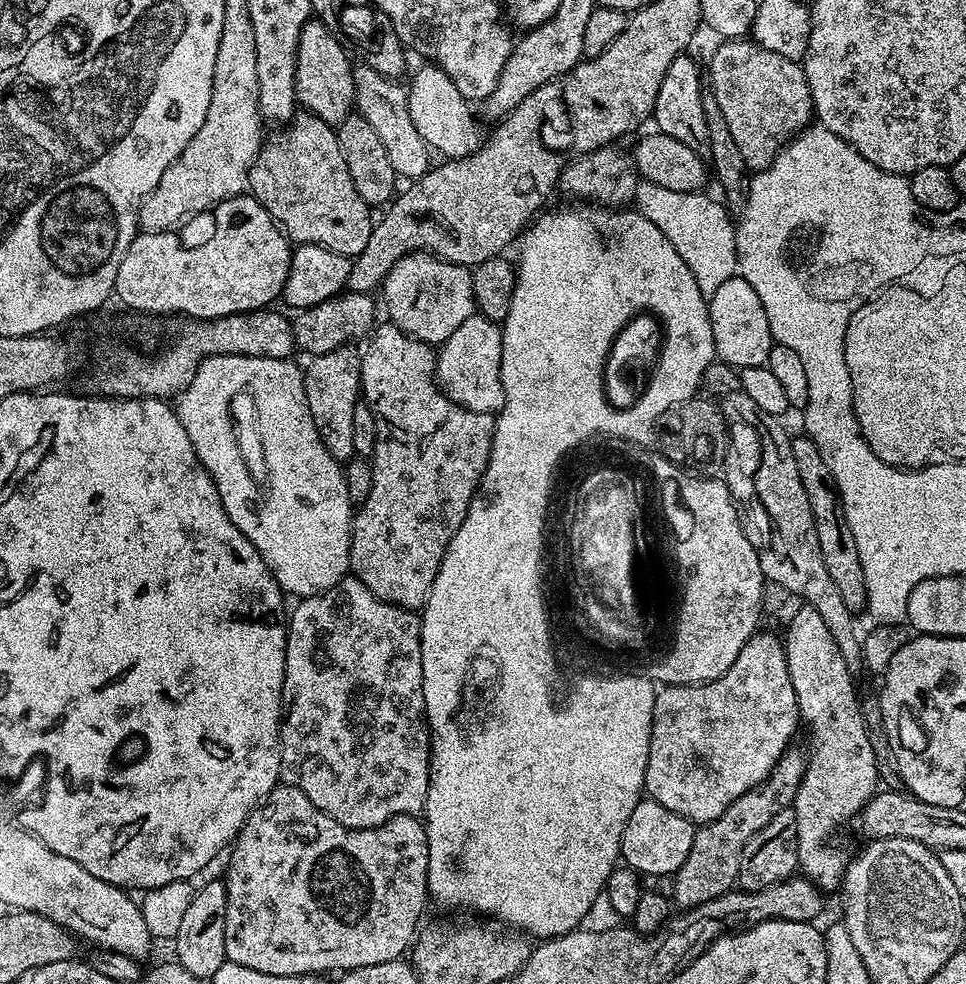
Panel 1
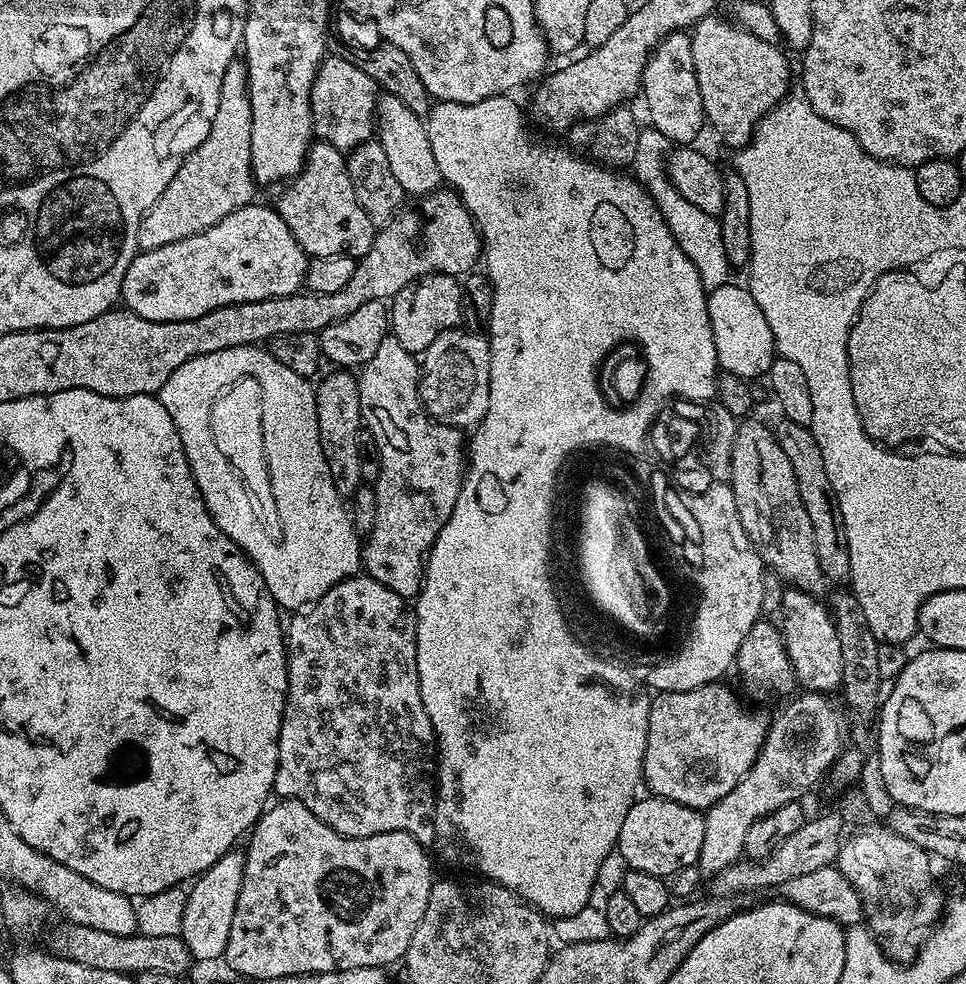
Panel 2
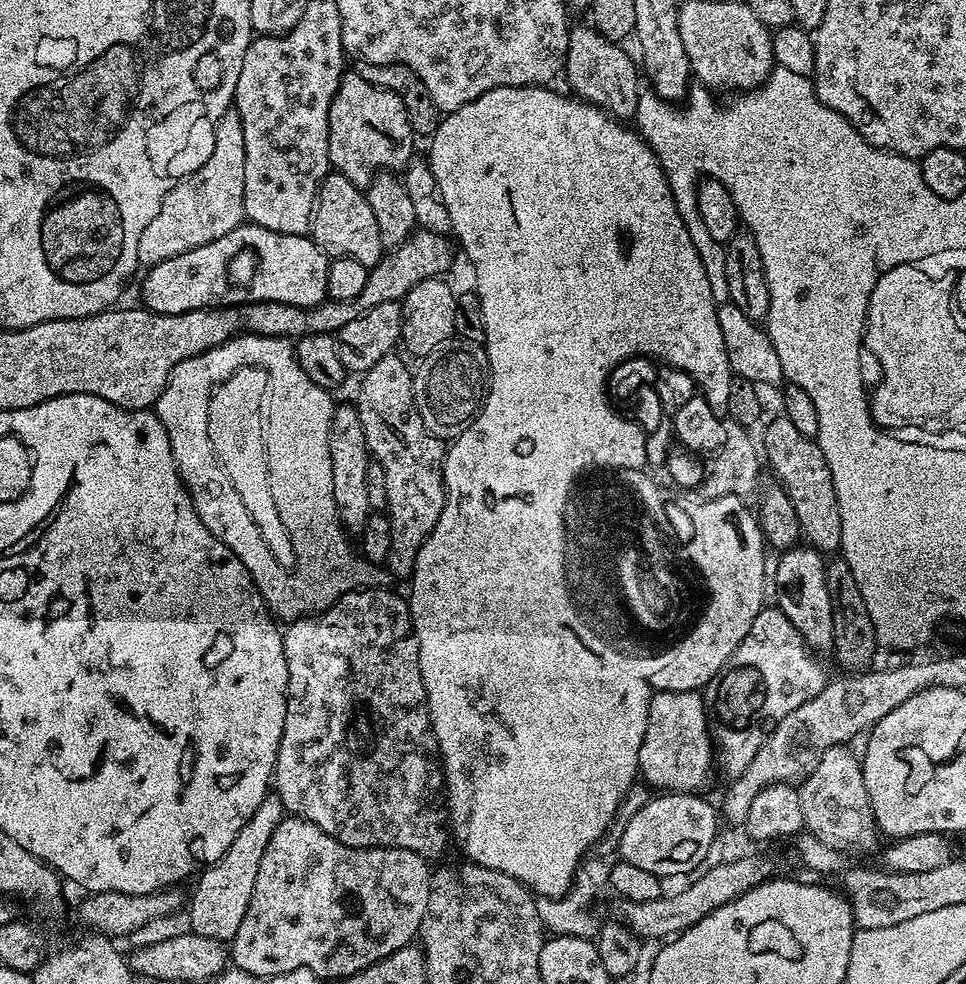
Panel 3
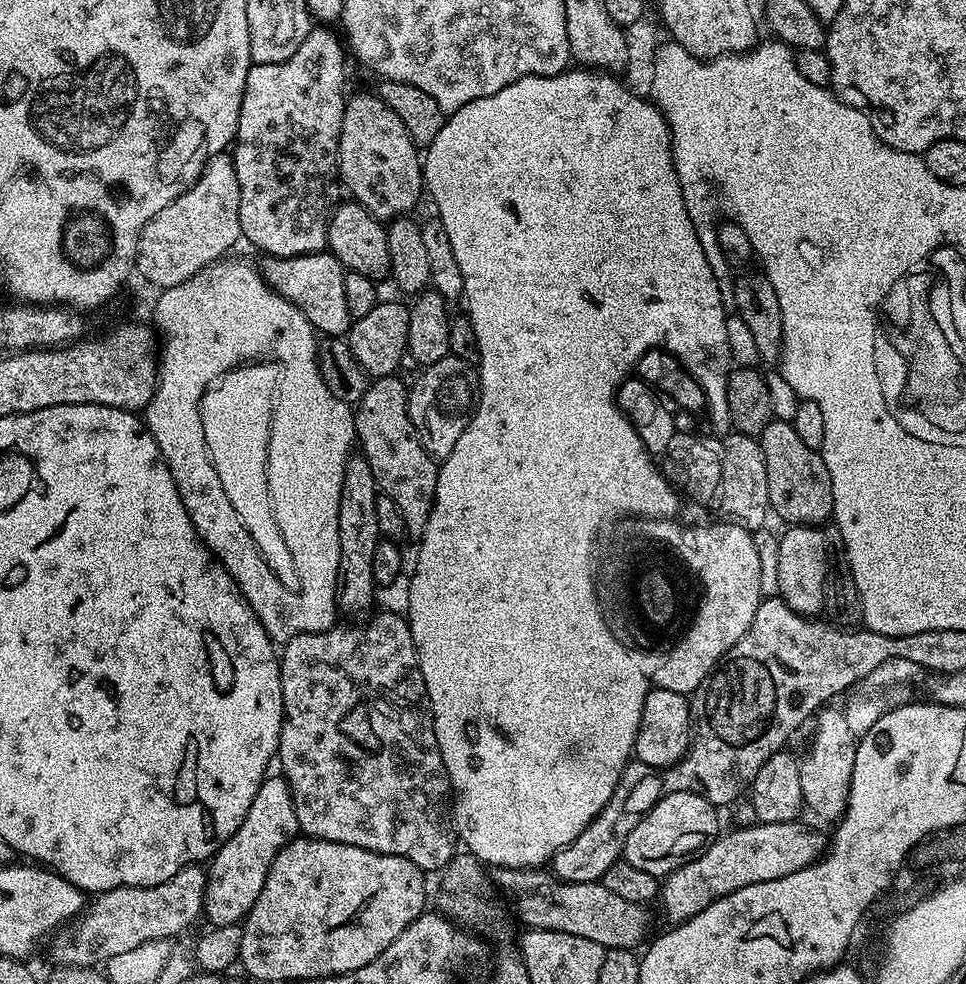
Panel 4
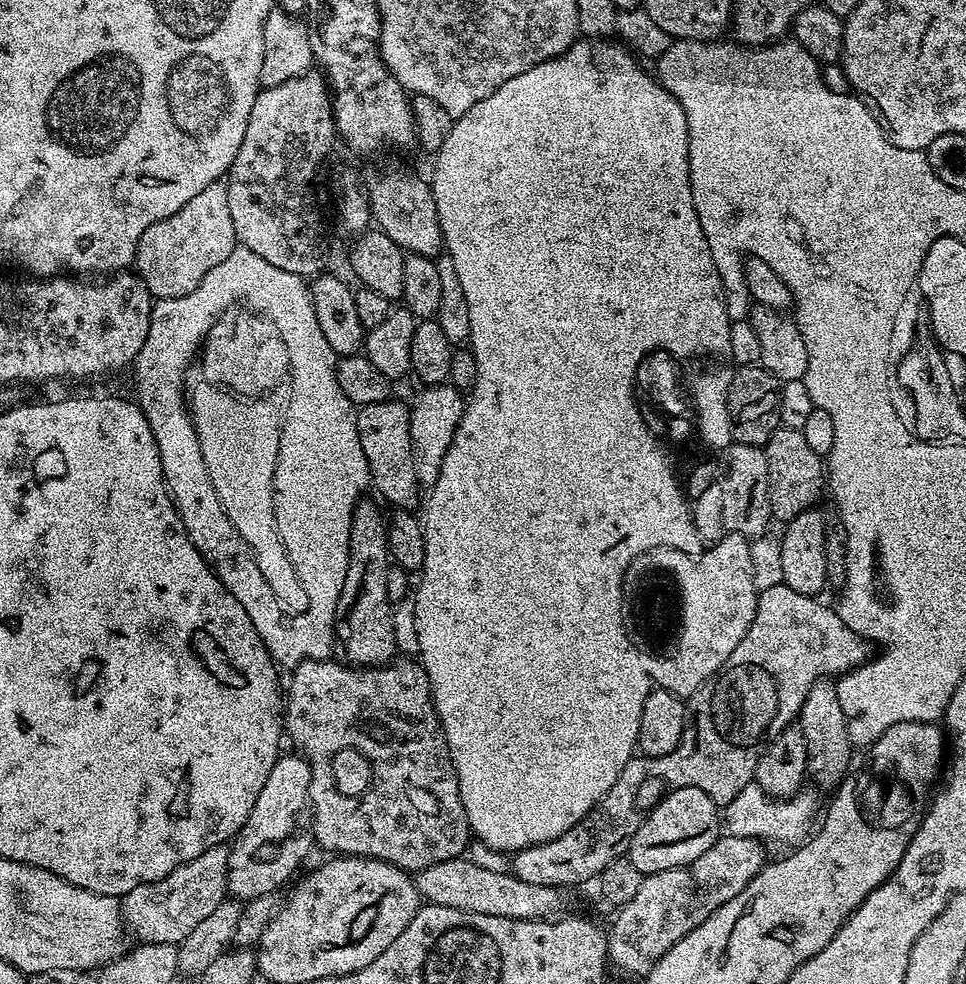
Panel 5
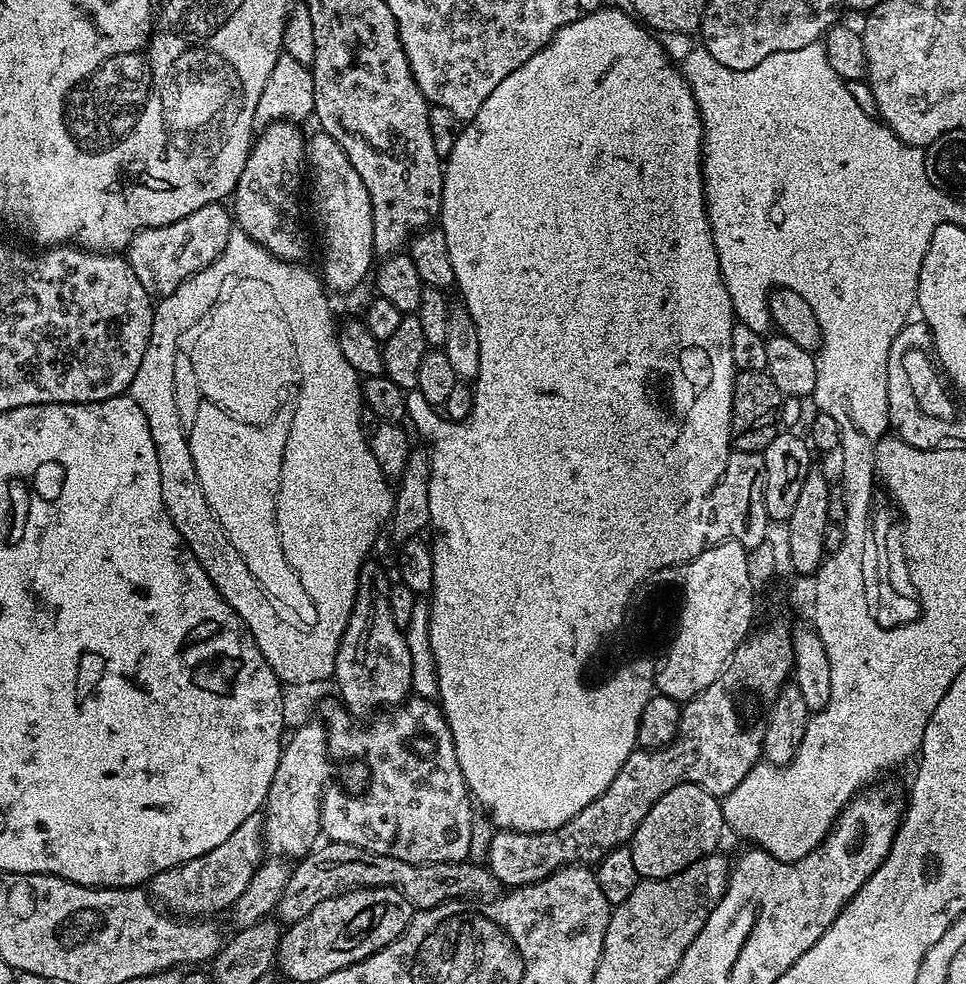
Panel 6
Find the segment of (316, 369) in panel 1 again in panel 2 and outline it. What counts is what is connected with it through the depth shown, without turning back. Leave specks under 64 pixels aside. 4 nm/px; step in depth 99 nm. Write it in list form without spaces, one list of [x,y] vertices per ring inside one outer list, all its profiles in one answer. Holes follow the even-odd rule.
[[[332,370],[321,384],[315,385],[315,389],[318,438],[322,442],[322,454],[330,466],[334,490],[338,490],[340,496],[350,498],[362,487],[362,458],[358,458],[358,434],[362,427],[360,385],[351,371]]]

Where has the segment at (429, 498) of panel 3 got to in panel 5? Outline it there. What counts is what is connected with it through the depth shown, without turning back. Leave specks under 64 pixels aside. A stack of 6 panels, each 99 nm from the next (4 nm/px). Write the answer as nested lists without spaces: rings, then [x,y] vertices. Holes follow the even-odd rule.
[[[389,398],[382,402],[359,405],[356,421],[362,450],[366,454],[368,475],[374,488],[377,488],[389,500],[389,505],[412,510],[417,507],[416,503],[417,505],[421,503],[422,489],[414,474],[410,422],[408,421],[410,408],[407,403],[403,404],[402,401],[396,399]]]

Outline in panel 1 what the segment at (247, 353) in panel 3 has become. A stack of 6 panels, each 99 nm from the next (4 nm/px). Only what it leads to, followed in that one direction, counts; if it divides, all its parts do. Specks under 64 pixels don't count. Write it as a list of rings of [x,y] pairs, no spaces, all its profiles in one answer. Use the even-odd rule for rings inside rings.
[[[238,354],[210,356],[196,368],[194,382],[190,382],[190,386],[180,393],[174,411],[182,422],[182,430],[186,430],[186,438],[190,438],[190,446],[194,446],[194,454],[198,454],[202,466],[212,475],[218,498],[230,522],[242,530],[244,537],[272,567],[281,592],[289,597],[303,598],[322,594],[349,575],[354,505],[350,502],[350,494],[346,494],[341,461],[335,460],[318,438],[314,418],[310,418],[310,405],[306,403],[304,373],[301,365],[296,365],[294,361],[292,358],[279,360]],[[240,384],[248,384],[248,388],[256,392],[256,404],[264,408],[264,440],[268,440],[266,464],[272,464],[272,474],[266,478],[268,501],[261,508],[256,508],[257,481],[253,480],[248,467],[244,465],[236,435],[232,432],[234,423],[229,412],[231,405],[228,396],[232,396]]]

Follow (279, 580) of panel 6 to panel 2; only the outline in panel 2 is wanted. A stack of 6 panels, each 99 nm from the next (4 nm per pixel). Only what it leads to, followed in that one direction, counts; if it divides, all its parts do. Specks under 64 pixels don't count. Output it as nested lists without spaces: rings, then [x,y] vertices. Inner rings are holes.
[[[251,378],[236,380],[220,396],[217,396],[210,414],[210,426],[212,427],[212,437],[218,446],[218,450],[222,450],[226,462],[240,477],[240,483],[243,484],[248,495],[250,510],[254,510],[254,518],[258,518],[258,522],[266,535],[279,538],[283,536],[284,531],[280,521],[278,502],[274,502],[274,489],[268,473],[263,437],[260,435],[259,415],[255,411],[251,411],[248,416],[242,417],[241,420],[238,418],[238,411],[242,408],[242,404],[238,400],[251,402],[259,390],[260,384],[257,380]]]

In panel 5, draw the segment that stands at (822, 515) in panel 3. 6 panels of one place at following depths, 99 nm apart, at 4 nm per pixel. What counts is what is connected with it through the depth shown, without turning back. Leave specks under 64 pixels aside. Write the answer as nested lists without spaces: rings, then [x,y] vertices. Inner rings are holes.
[[[776,428],[763,449],[768,467],[768,507],[773,517],[777,516],[781,522],[790,521],[807,508],[813,507],[820,495],[825,495],[825,461],[818,454],[814,454],[814,450],[810,450],[803,431]]]

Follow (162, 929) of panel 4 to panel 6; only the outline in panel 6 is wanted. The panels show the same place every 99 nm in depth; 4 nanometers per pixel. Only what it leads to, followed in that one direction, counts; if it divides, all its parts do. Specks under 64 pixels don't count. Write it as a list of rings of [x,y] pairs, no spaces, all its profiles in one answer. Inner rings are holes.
[[[259,815],[246,818],[222,846],[214,846],[206,854],[190,862],[182,862],[173,868],[162,870],[162,874],[152,877],[146,888],[153,901],[161,909],[180,918],[212,918],[215,912],[222,913],[232,907],[233,902],[242,894],[257,868],[262,863],[262,841],[264,821]]]

